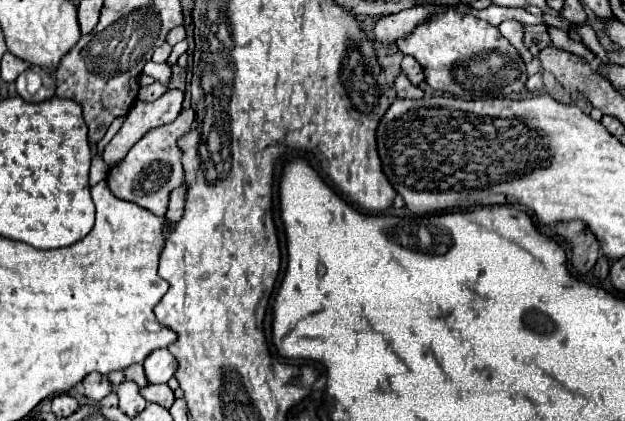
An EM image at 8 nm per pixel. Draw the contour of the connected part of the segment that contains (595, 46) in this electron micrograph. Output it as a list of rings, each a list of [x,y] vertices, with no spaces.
[[[581,25],[581,27],[573,27],[579,35],[581,35],[581,39],[583,39],[583,45],[599,59],[599,63],[603,63],[603,65],[607,65],[609,63],[609,57],[607,57],[607,51],[599,45],[599,41],[597,41],[597,35],[595,35],[595,31],[589,27],[589,25]]]

